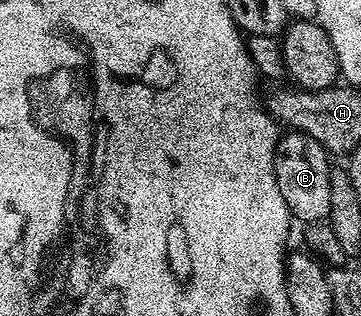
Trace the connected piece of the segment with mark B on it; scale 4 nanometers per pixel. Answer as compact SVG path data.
M290 131L279 136L278 146L274 152L274 170L276 183L280 186L280 195L288 203L288 211L295 222L322 223L329 218L332 207L332 168L331 154L316 139L301 131Z

